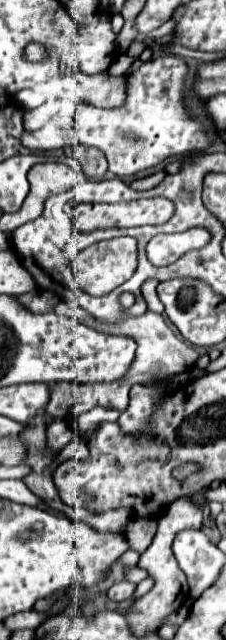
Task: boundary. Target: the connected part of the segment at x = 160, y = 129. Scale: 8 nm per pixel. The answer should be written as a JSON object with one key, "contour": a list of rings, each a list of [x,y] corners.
{"contour":[[[160,55],[146,61],[138,71],[128,75],[128,99],[118,109],[96,109],[84,105],[70,117],[54,117],[38,131],[24,131],[20,141],[30,151],[52,151],[72,145],[92,145],[104,151],[110,173],[116,177],[134,177],[136,173],[156,167],[168,157],[186,155],[210,145],[200,123],[190,119],[182,103],[182,79],[186,63],[174,55]]]}

